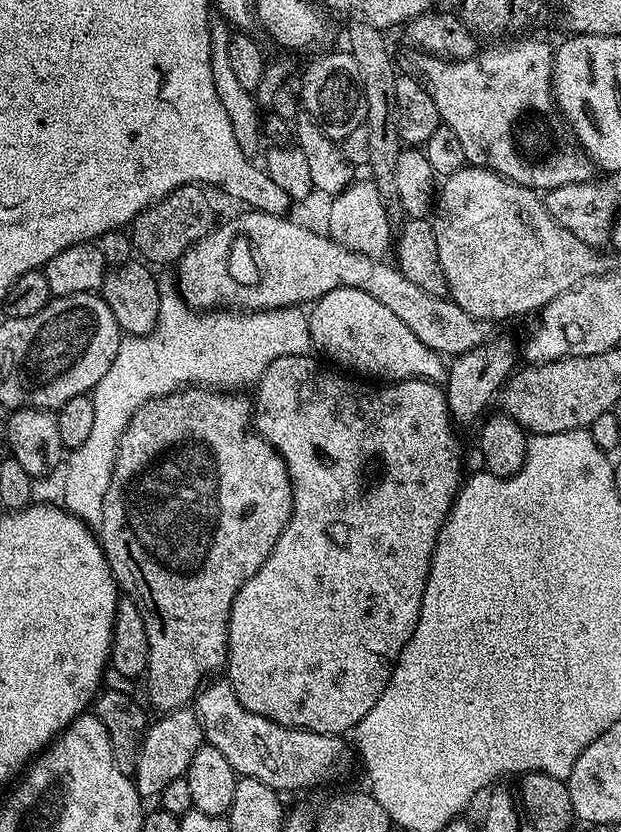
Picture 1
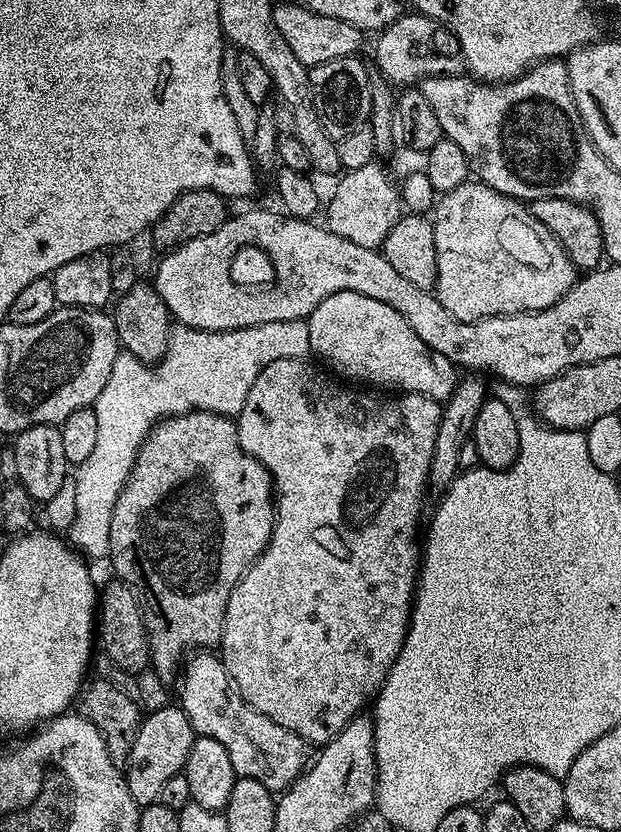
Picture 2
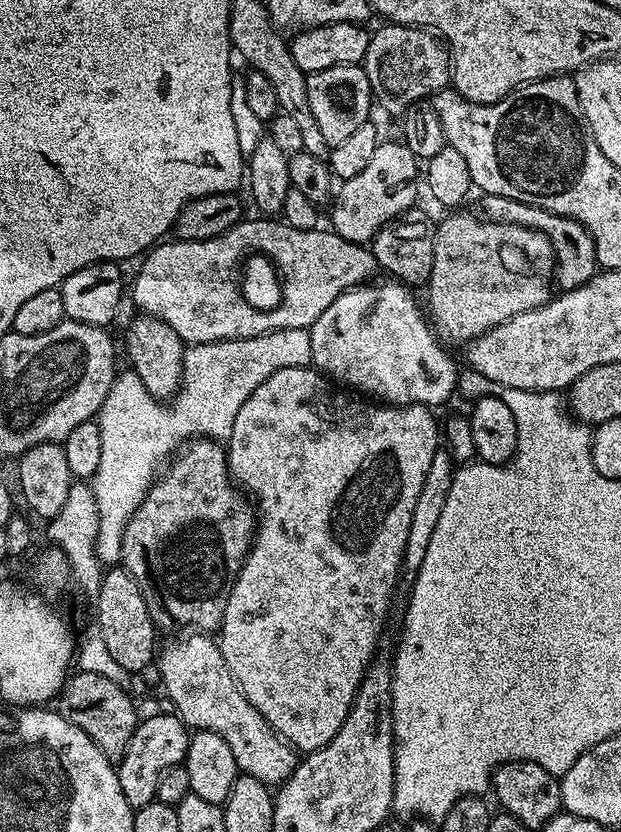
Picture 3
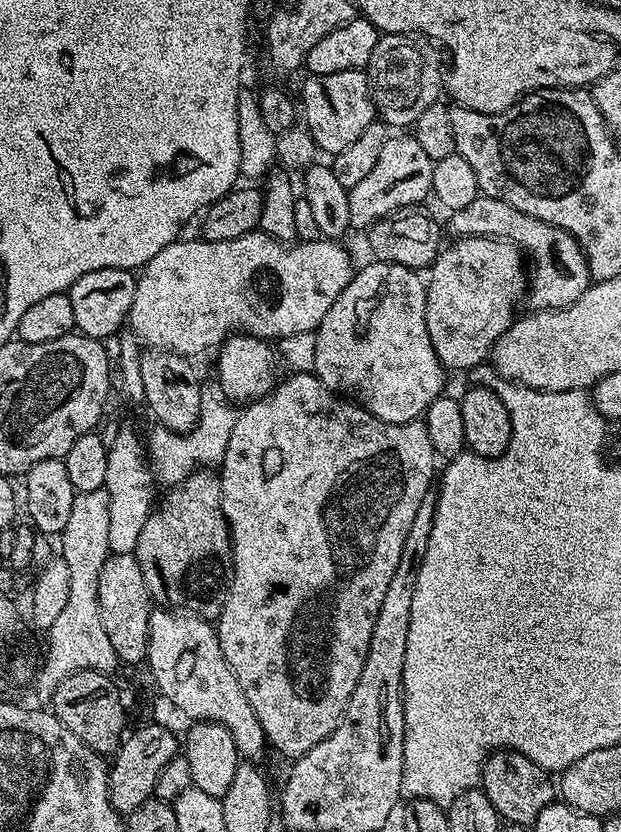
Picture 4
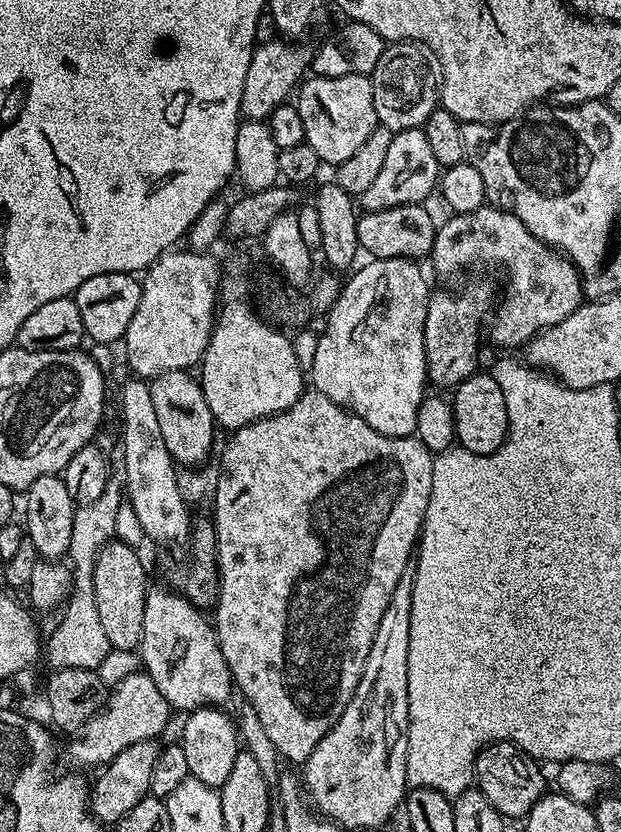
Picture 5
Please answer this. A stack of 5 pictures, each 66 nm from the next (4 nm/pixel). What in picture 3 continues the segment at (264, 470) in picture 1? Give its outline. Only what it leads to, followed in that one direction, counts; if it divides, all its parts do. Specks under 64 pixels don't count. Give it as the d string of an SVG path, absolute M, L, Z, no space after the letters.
M192 438L188 440L171 457L170 463L163 469L162 474L157 475L156 479L153 480L151 488L144 495L144 501L140 503L138 510L134 510L134 514L126 526L126 534L122 534L120 564L127 569L134 578L134 582L138 582L138 590L142 590L142 598L146 598L146 610L150 610L150 618L156 623L157 629L180 628L176 630L199 630L205 634L215 633L219 629L226 614L226 602L230 598L230 590L234 586L240 567L244 565L244 559L248 556L248 549L252 547L257 523L258 516L250 503L249 497L237 487L233 477L228 472L228 457L225 445L211 438Z

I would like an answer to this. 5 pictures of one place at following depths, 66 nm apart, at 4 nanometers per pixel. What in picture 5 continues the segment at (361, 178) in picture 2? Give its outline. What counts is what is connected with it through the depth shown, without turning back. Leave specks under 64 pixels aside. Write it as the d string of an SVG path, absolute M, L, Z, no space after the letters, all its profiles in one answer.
M411 128L395 133L386 149L382 170L374 177L374 182L358 198L364 212L377 212L403 204L418 204L427 201L427 196L437 191L442 166L430 151L430 142L423 128Z

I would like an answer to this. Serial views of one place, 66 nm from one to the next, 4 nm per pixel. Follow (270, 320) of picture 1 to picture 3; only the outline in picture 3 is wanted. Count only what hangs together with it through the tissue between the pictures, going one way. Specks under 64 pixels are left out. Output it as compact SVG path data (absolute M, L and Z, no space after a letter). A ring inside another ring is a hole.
M283 328L256 336L253 340L219 340L209 344L194 344L184 349L184 376L180 380L180 390L171 401L172 408L161 402L142 386L142 378L131 370L121 371L116 381L110 386L110 394L106 394L106 402L98 413L98 423L102 436L102 455L98 461L98 470L92 476L90 485L98 510L98 534L96 552L101 564L116 566L120 564L122 554L122 534L126 534L126 526L144 501L158 475L158 469L192 437L211 438L217 442L227 441L232 433L234 418L238 418L238 410L242 410L242 402L250 398L250 394L274 370L282 370L290 366L307 368L312 364L310 350L310 331L307 328ZM180 416L196 416L192 420L192 432L188 424Z

